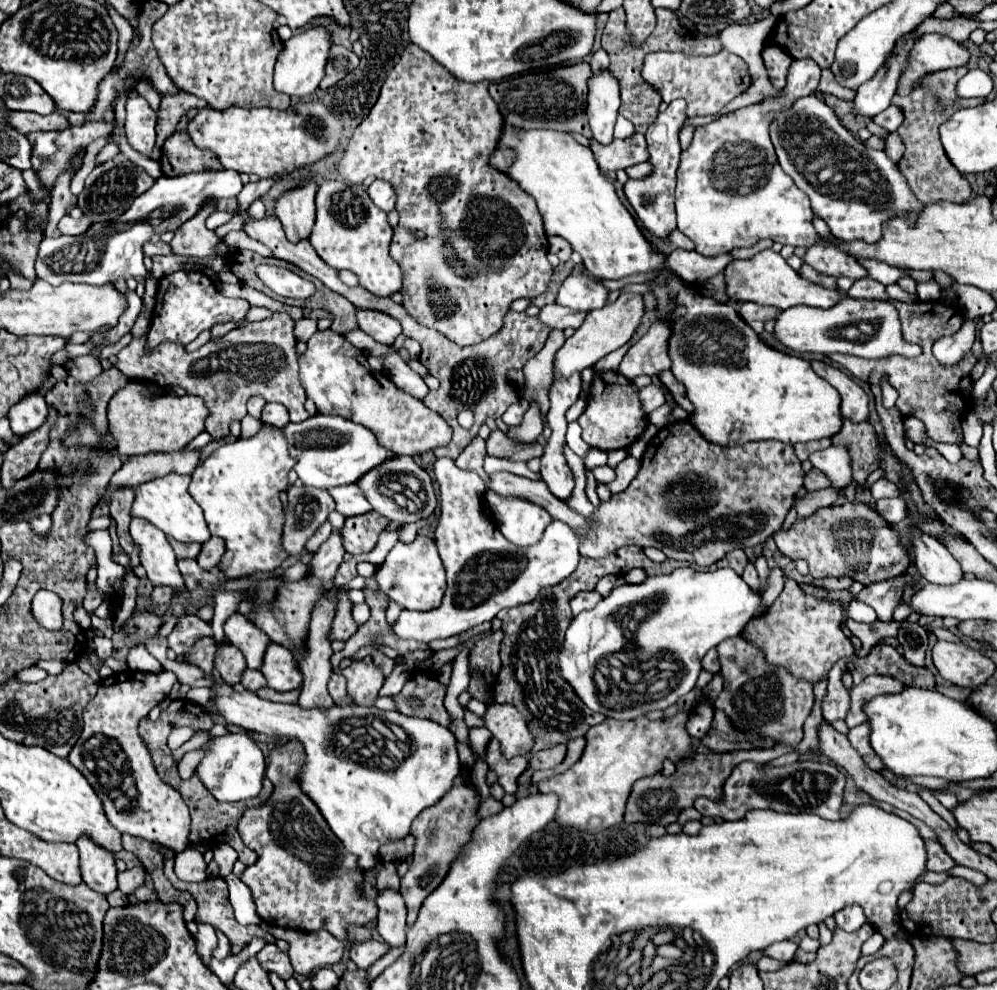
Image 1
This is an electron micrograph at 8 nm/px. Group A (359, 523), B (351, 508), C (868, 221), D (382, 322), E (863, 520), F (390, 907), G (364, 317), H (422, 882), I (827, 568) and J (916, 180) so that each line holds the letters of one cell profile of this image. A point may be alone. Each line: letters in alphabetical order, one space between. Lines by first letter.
A
B
C
D G
E I
F
H
J

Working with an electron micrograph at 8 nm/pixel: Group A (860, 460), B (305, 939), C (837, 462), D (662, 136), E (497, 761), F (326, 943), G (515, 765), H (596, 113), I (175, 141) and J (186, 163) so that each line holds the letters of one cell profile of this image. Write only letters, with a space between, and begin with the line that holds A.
A
B F
C
D
E G
H
I J

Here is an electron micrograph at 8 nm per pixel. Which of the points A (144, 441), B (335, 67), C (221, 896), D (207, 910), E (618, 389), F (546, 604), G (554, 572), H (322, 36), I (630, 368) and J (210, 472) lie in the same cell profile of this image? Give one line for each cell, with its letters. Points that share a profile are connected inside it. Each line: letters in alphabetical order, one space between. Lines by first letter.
A
B
C D
E
F
G
H
I
J

